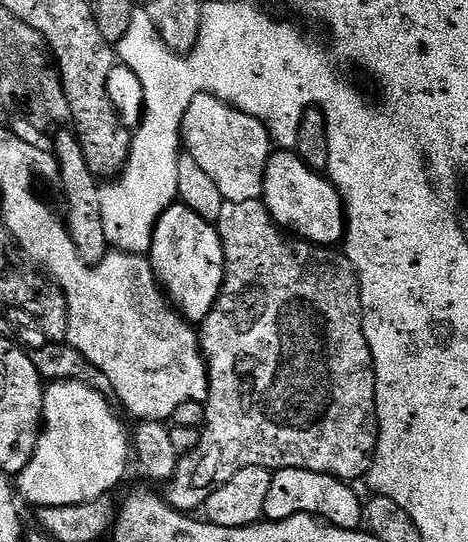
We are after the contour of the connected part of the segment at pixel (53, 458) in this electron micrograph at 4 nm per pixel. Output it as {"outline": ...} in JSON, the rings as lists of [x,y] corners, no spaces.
{"outline":[[[57,381],[43,390],[43,428],[39,442],[33,451],[33,459],[17,475],[17,493],[24,502],[39,509],[45,507],[69,507],[77,503],[89,503],[108,496],[123,481],[127,473],[129,433],[123,430],[117,414],[111,410],[112,402],[76,381]]]}

